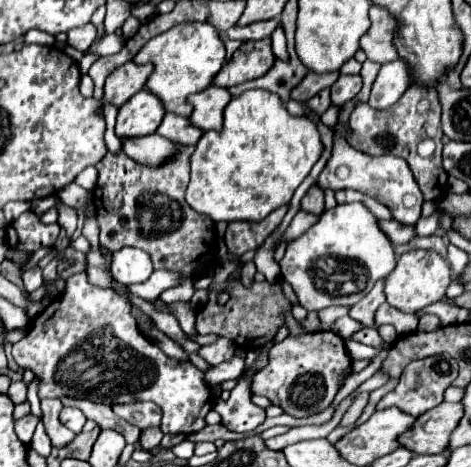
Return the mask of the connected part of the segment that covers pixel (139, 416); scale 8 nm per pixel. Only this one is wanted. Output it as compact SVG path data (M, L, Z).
M130 403L130 405L114 405L112 407L116 415L126 419L128 423L148 429L148 427L160 427L162 411L156 407L156 403Z

